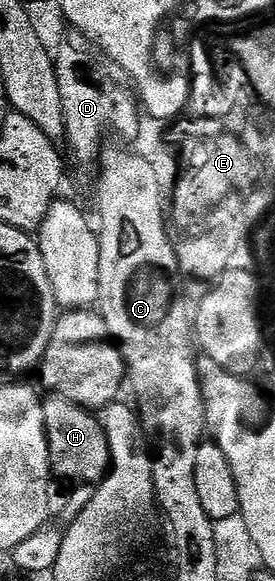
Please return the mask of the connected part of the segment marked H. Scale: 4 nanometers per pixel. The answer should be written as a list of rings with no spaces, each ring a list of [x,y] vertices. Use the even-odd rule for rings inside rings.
[[[48,397],[44,402],[44,424],[49,438],[49,460],[52,475],[63,482],[65,500],[59,512],[70,521],[82,512],[94,497],[109,470],[110,446],[100,419],[88,409],[61,397]]]

